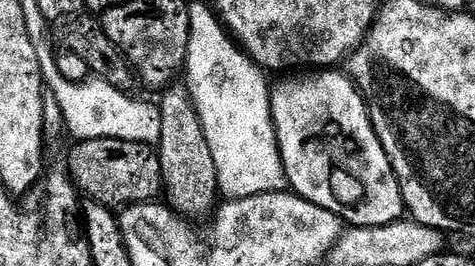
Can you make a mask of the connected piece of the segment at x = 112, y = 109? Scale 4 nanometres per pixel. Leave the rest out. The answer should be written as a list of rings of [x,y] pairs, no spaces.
[[[34,38],[35,53],[39,57],[41,77],[48,94],[57,102],[69,131],[74,140],[87,139],[122,139],[123,141],[139,141],[150,145],[160,144],[161,141],[161,109],[160,106],[140,103],[132,99],[132,94],[120,91],[111,86],[105,79],[88,77],[82,83],[68,79],[57,68],[57,59],[53,56],[53,47],[45,39]]]

